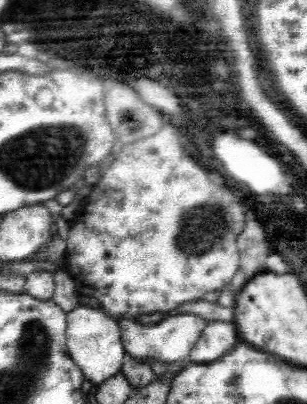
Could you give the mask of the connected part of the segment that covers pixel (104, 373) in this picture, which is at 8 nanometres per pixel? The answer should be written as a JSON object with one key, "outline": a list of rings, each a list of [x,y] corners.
{"outline":[[[79,305],[67,313],[66,346],[70,359],[80,368],[84,379],[95,387],[121,372],[126,352],[120,325],[99,309]]]}

